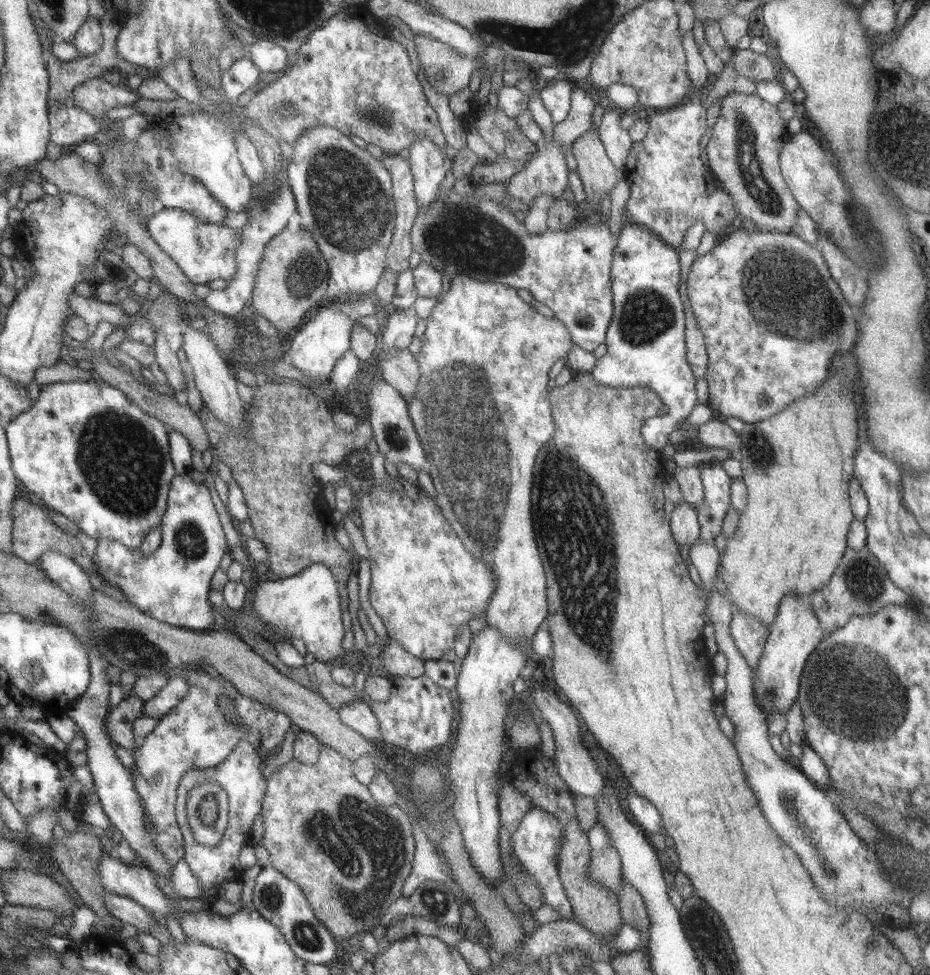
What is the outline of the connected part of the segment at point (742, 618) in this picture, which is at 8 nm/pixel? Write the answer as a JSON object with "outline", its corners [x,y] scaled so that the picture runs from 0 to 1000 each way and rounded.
{"outline":[[[790,624],[788,626],[788,634],[787,634],[787,638],[785,639],[785,648],[787,648],[788,656],[791,657],[790,662],[791,665],[794,666],[794,669],[797,669],[797,672],[801,674],[802,679],[805,681],[805,684],[810,688],[810,692],[811,692],[811,685],[814,684],[814,681],[818,677],[818,673],[822,671],[823,661],[826,658],[828,645],[829,644],[823,638],[815,636],[815,634],[813,634],[812,632],[801,629],[796,625]]]}

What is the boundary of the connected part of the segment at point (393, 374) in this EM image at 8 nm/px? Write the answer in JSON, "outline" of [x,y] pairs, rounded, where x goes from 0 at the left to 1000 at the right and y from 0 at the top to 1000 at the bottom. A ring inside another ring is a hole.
{"outline":[[[419,357],[410,364],[410,384],[412,389],[431,402],[438,412],[446,406],[452,396],[453,378],[448,365],[441,362],[439,357]]]}

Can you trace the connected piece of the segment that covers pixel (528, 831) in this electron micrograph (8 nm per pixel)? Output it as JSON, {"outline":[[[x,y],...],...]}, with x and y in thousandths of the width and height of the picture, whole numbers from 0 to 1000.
{"outline":[[[573,827],[561,839],[557,849],[549,854],[549,874],[558,882],[560,890],[576,901],[587,927],[601,935],[606,944],[617,944],[617,933],[602,899],[602,887],[599,880],[603,876],[603,866],[608,864],[608,850],[603,841],[595,834]]]}

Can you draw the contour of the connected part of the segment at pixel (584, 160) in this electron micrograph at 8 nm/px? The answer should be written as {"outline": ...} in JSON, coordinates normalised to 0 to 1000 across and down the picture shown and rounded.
{"outline":[[[635,131],[614,148],[615,158],[620,164],[619,176],[627,187],[630,198],[629,219],[643,215],[645,205],[656,201],[656,195],[667,184],[672,185],[671,174],[665,174],[652,160],[649,150],[643,142],[643,131]]]}

